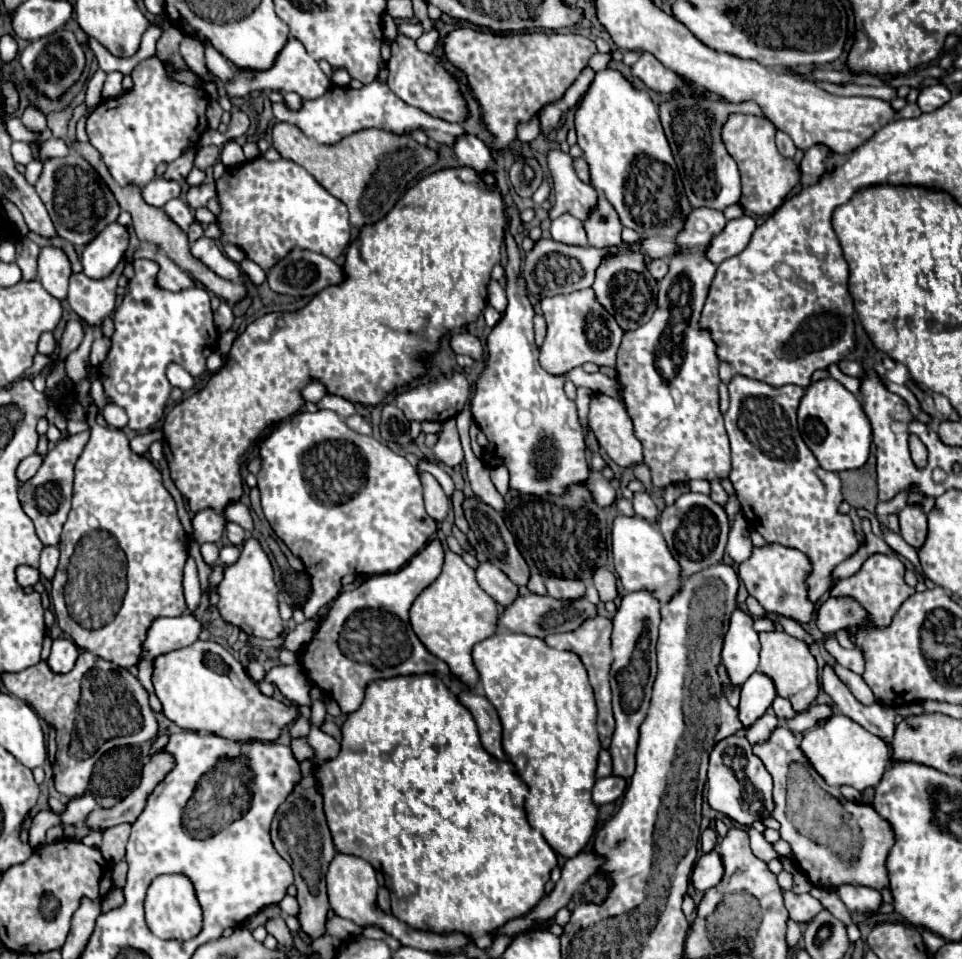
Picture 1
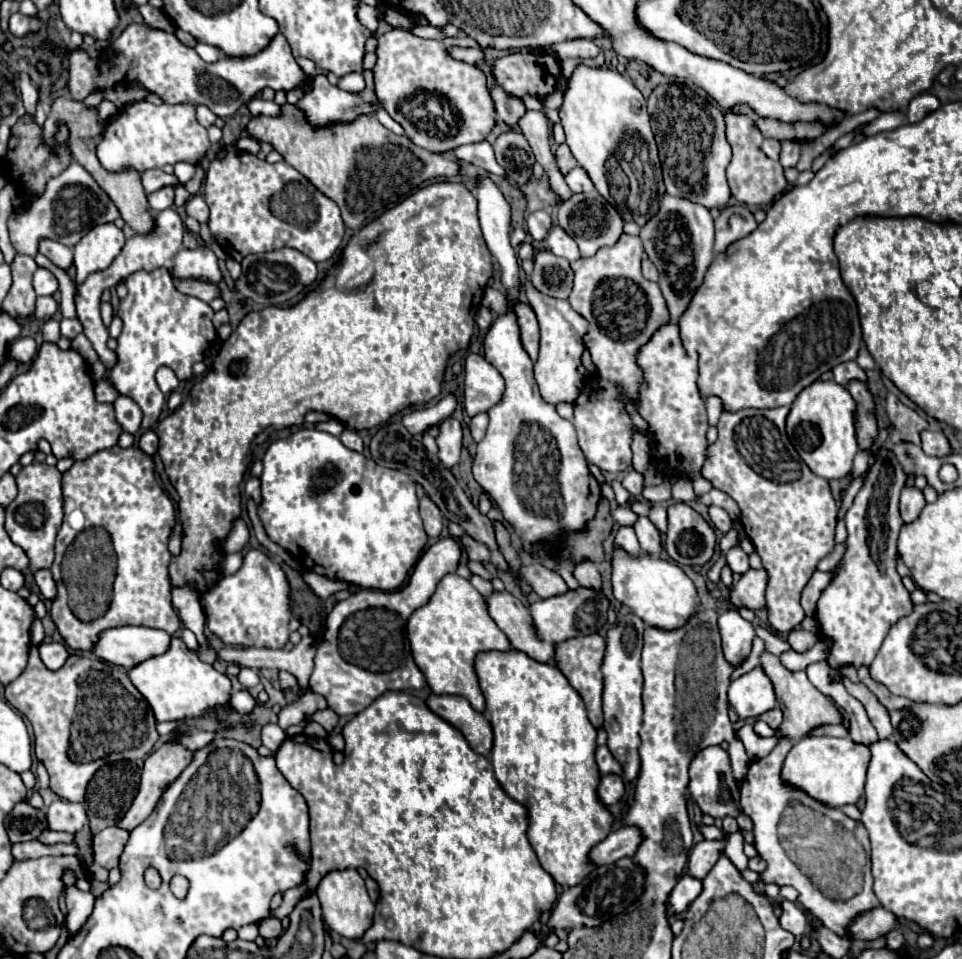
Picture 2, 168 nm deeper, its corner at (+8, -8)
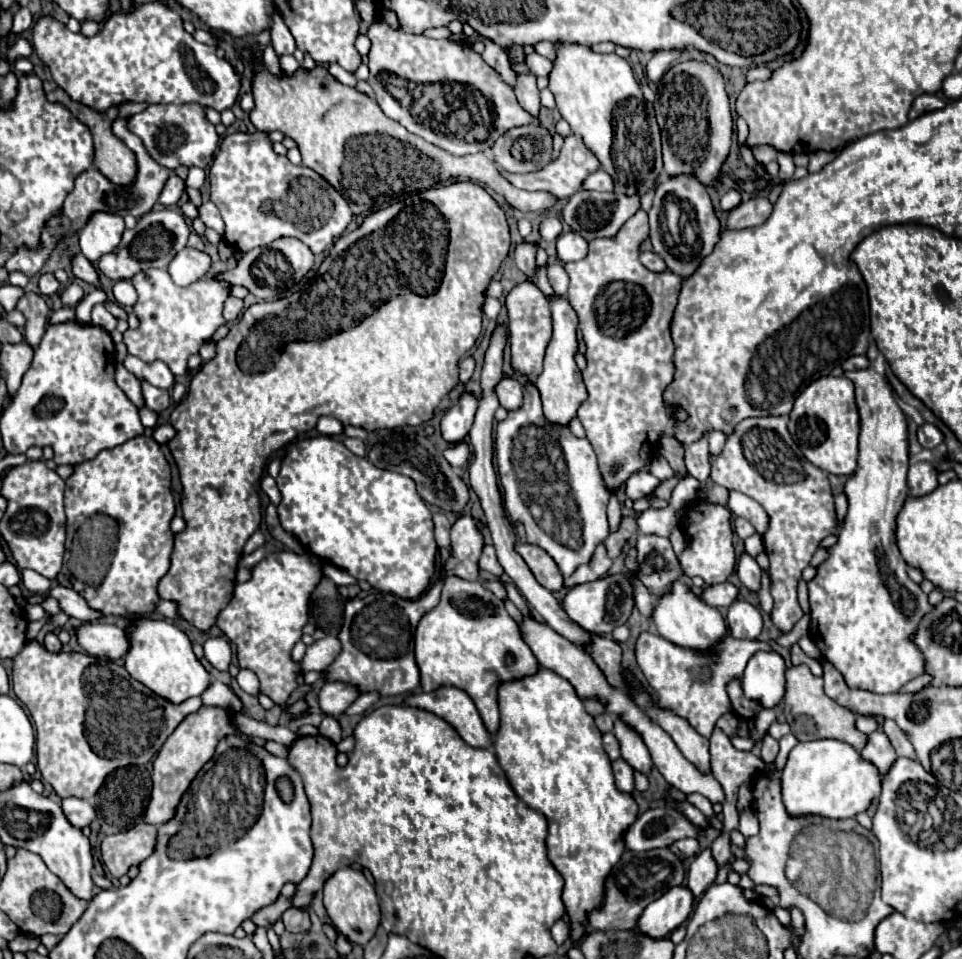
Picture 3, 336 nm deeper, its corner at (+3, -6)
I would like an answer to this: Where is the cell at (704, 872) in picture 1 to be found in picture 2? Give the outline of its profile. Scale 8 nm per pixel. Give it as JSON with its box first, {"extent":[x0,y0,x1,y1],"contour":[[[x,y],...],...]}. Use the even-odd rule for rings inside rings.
{"extent":[668,874,702,914],"contour":[[[690,874],[682,876],[668,896],[668,914],[684,912],[700,892],[702,892],[700,880],[694,880]]]}

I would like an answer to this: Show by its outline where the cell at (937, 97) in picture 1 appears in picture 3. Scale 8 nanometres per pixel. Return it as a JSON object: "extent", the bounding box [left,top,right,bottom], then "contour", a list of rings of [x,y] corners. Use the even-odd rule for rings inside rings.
{"extent":[909,94,945,120],"contour":[[[923,94],[923,96],[917,96],[911,104],[911,110],[909,110],[909,120],[915,120],[919,118],[921,114],[927,114],[927,112],[933,112],[933,110],[939,110],[943,108],[945,102],[941,98],[937,98],[935,94]]]}

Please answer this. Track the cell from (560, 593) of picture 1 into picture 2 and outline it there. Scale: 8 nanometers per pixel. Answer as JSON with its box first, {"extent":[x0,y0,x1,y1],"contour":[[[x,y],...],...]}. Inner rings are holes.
{"extent":[520,562,568,598],"contour":[[[534,562],[534,564],[522,564],[520,568],[522,576],[526,578],[526,582],[532,586],[532,590],[540,596],[540,598],[550,598],[550,596],[558,596],[564,594],[568,590],[566,582],[552,570],[548,570],[546,566]]]}

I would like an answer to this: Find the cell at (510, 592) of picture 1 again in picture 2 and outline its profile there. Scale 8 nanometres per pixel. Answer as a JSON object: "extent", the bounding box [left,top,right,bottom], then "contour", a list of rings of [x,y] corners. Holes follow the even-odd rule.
{"extent":[488,592,556,664],"contour":[[[494,592],[488,600],[488,610],[498,628],[508,636],[514,650],[524,652],[536,662],[556,664],[556,644],[538,638],[528,608],[510,592]]]}

